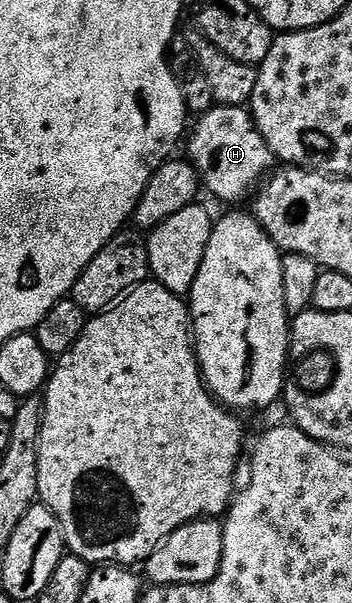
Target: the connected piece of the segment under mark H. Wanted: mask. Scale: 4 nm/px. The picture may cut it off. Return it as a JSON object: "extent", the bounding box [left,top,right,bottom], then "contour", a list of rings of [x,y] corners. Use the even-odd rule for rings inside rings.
{"extent":[186,105,274,204],"contour":[[[213,105],[212,109],[199,115],[195,122],[196,127],[193,130],[191,127],[186,138],[187,157],[199,172],[203,189],[209,190],[220,202],[240,204],[273,169],[274,159],[266,140],[257,130],[251,113],[242,106]]]}

